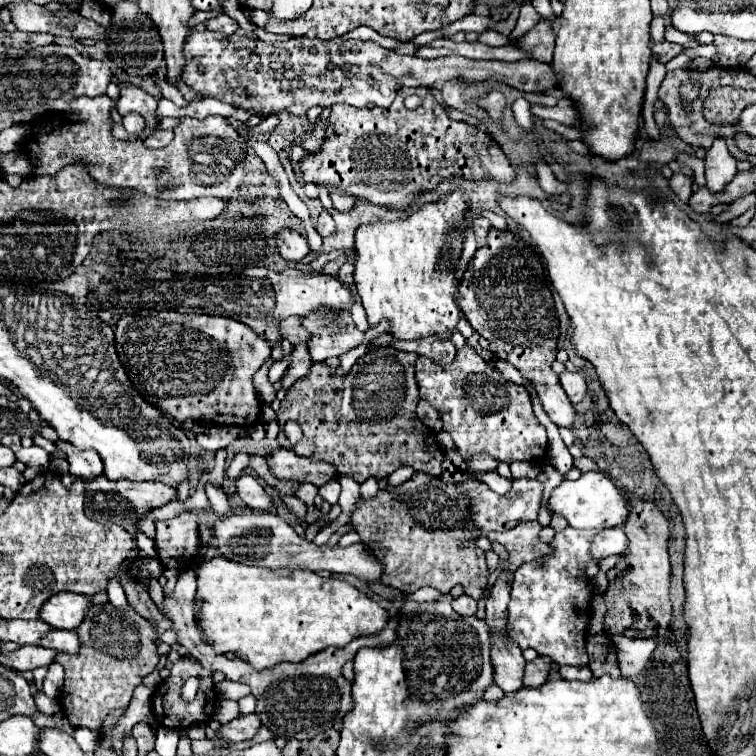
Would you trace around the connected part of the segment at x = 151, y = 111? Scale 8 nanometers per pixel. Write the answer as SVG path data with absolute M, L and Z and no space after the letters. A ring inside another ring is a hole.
M120 84L120 100L118 100L118 112L120 116L126 116L130 112L136 112L144 118L144 130L142 134L138 136L142 142L154 134L154 130L158 128L158 114L156 114L156 98L152 98L150 94L146 94L144 90L140 88L134 88L134 86L124 86Z

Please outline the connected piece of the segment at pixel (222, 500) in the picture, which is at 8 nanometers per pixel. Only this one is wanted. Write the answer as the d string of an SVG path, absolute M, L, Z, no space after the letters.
M206 482L204 490L206 490L206 496L208 496L208 500L210 500L210 504L212 504L216 516L228 516L230 504L228 504L228 498L226 498L222 486L216 486L216 484Z

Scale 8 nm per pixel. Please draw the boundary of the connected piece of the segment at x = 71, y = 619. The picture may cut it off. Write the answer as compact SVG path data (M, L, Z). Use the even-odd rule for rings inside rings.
M54 594L40 608L40 620L58 630L76 630L88 612L88 602L82 594Z

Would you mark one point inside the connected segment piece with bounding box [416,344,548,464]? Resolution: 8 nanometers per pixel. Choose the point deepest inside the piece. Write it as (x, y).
(485, 415)

